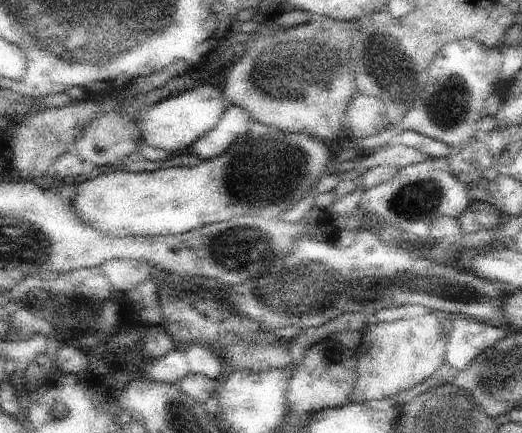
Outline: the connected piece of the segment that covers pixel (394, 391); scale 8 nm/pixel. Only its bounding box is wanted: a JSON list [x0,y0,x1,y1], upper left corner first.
[355,312,449,400]

